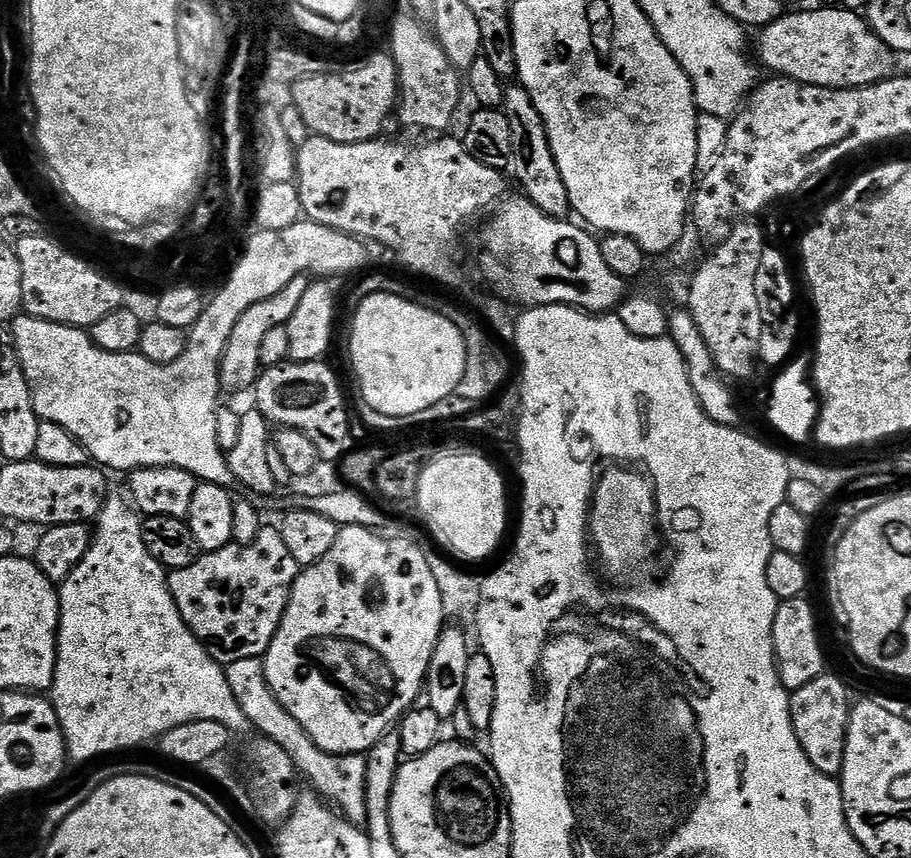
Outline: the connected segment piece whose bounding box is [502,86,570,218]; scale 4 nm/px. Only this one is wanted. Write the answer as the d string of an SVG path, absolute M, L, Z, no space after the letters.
M522 86L515 87L505 87L502 105L506 122L510 122L510 142L514 145L514 154L510 158L510 166L507 171L510 176L512 175L516 179L517 186L524 191L521 193L534 207L553 218L567 217L570 205L566 182L562 182L558 162L550 150L550 142L544 129L544 123L530 98L530 94Z

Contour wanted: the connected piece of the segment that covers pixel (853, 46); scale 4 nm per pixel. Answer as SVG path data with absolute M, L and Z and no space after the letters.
M843 6L816 8L813 12L791 12L759 33L760 60L772 71L769 73L794 79L800 84L813 84L823 88L866 88L870 84L879 84L893 71L892 49L878 33L869 28L867 19L860 12L850 12Z

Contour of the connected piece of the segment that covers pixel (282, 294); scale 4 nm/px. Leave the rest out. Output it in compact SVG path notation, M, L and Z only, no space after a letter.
M307 275L294 278L294 282L290 282L282 290L278 290L278 294L274 294L274 298L266 298L266 302L258 302L254 306L250 306L250 310L246 310L246 314L242 314L242 318L238 318L234 331L230 334L230 342L220 360L220 383L225 389L244 388L247 384L248 387L255 385L256 378L262 371L258 358L258 349L262 347L262 337L270 330L274 330L274 326L287 325L294 310L298 310L298 302L302 302L302 294L308 289L309 283Z

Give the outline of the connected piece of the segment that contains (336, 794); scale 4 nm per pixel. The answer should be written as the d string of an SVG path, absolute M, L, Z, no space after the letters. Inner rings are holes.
M261 657L238 658L238 662L230 662L224 668L226 682L230 684L230 694L242 706L242 714L246 714L249 725L261 736L270 738L290 754L294 762L297 773L308 775L308 780L312 783L312 788L323 798L329 805L337 804L349 821L360 822L365 819L364 814L364 791L366 790L366 766L367 761L363 755L359 756L335 756L326 750L322 750L302 730L298 718L290 714L278 702L278 698L272 692L272 687L268 684L268 679L264 673L264 662Z

